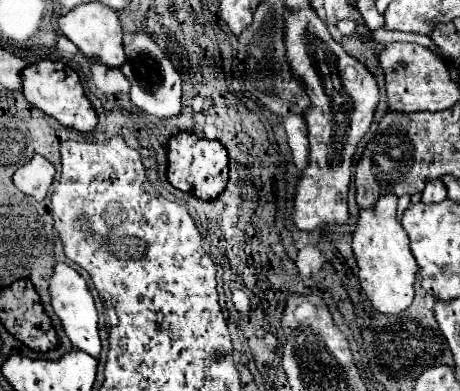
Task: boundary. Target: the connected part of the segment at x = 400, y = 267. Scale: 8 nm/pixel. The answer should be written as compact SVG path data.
M392 193L378 197L372 209L360 207L356 231L352 235L352 249L360 267L358 273L360 285L372 307L386 315L402 313L404 309L410 307L414 299L414 281L418 271L418 265L408 247L408 235L398 223L396 207L398 207L398 197L392 197Z

